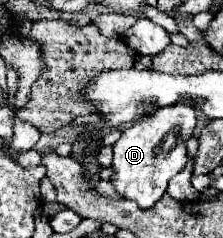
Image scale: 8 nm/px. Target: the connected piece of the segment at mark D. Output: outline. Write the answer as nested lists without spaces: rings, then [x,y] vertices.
[[[182,97],[170,107],[158,111],[158,115],[148,115],[146,119],[138,119],[132,127],[124,129],[120,139],[114,143],[114,179],[112,185],[126,199],[136,201],[142,209],[152,207],[168,187],[170,177],[174,177],[186,165],[186,141],[192,137],[196,123],[196,103],[200,99]]]

